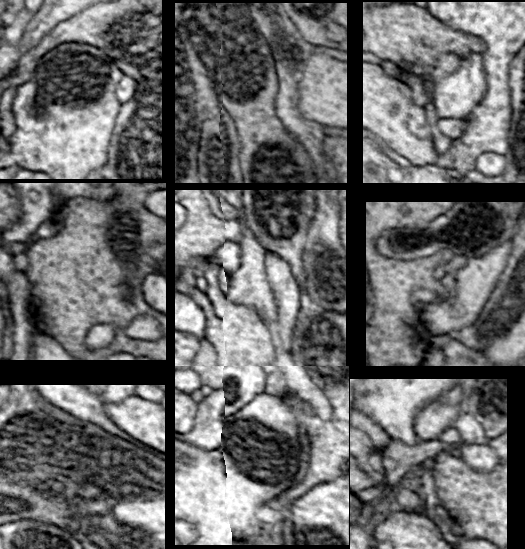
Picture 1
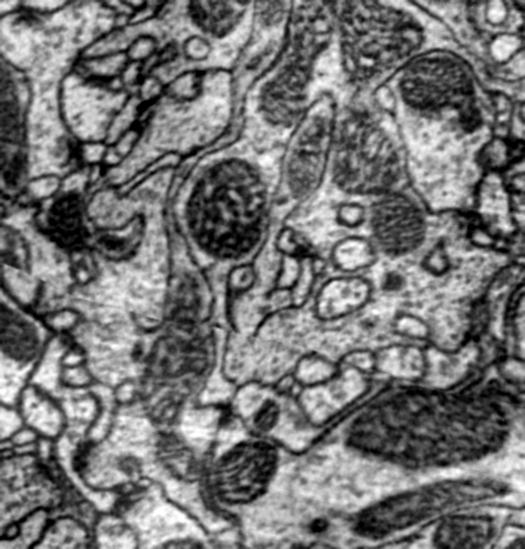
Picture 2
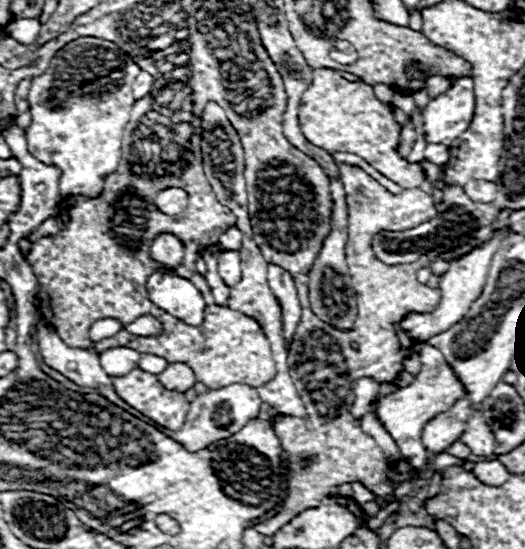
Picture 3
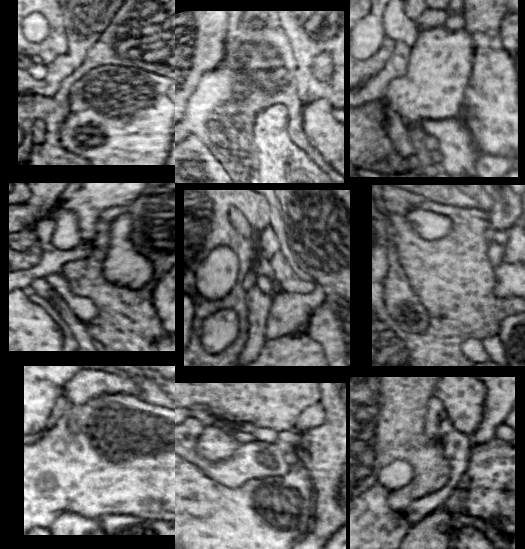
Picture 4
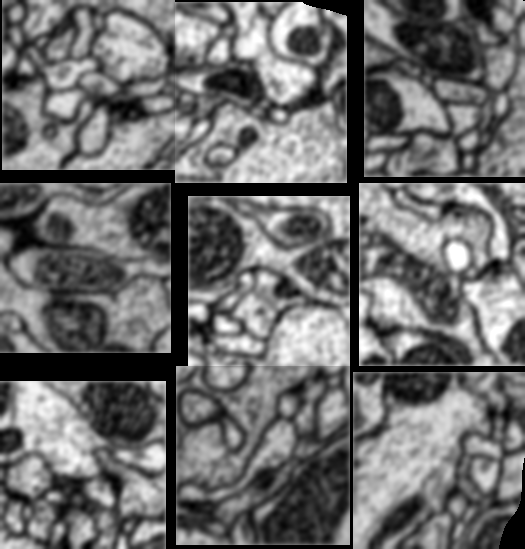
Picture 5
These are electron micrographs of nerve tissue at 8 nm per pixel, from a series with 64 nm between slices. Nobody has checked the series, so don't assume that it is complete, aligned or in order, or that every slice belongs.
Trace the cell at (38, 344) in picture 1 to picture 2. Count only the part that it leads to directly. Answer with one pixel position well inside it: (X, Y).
(443, 369)

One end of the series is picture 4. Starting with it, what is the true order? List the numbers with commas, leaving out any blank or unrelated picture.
4, 5, 2, 3, 1

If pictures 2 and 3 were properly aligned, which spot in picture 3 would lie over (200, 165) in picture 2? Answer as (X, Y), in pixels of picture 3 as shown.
(319, 168)

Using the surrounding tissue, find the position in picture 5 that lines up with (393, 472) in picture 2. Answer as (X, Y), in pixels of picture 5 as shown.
(371, 496)

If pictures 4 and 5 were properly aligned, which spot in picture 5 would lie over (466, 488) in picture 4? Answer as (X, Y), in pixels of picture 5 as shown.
(503, 202)

